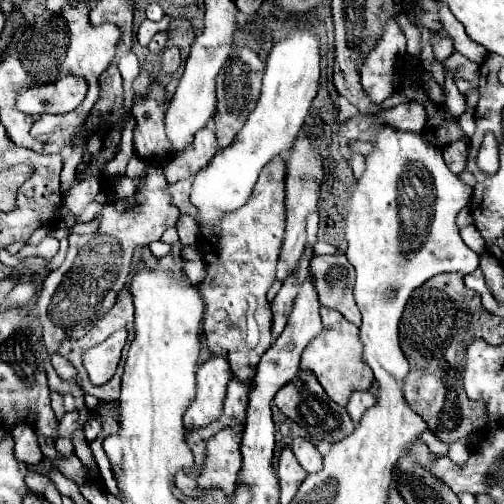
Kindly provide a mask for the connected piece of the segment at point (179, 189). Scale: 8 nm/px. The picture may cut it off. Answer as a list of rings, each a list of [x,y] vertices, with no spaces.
[[[185,179],[179,181],[175,185],[167,185],[167,191],[173,199],[173,205],[181,211],[181,213],[189,213],[191,217],[197,217],[197,211],[193,211],[193,205],[189,203],[189,193],[191,193],[191,181],[193,179]]]

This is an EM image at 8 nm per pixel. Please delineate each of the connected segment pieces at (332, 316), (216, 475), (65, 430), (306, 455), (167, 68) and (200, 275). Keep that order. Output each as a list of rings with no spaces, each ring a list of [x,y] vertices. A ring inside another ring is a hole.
[[[321,307],[321,319],[323,319],[323,331],[309,342],[301,355],[301,369],[311,371],[321,387],[327,391],[327,395],[345,407],[349,401],[351,391],[367,391],[373,383],[373,373],[365,363],[361,363],[361,339],[359,329],[349,323],[339,311]]]
[[[225,427],[207,441],[205,467],[197,477],[201,489],[221,487],[227,497],[233,493],[241,469],[241,437],[243,427]]]
[[[78,412],[66,413],[59,421],[59,437],[69,438],[72,436],[77,428],[77,415]]]
[[[297,437],[291,441],[291,449],[307,473],[321,471],[321,453],[317,451],[317,447],[311,441]]]
[[[167,47],[163,53],[161,53],[161,69],[159,73],[163,75],[173,75],[179,67],[179,51],[175,47]]]
[[[202,260],[184,261],[184,272],[194,284],[200,284],[206,275],[207,266]]]

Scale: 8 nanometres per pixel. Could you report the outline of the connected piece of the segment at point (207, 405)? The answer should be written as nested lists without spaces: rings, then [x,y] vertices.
[[[213,357],[197,369],[197,397],[187,409],[183,423],[187,429],[201,429],[217,421],[223,413],[227,383],[233,379],[227,359]]]

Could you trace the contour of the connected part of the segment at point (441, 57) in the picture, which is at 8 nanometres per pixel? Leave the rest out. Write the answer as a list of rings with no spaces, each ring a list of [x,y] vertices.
[[[439,33],[433,35],[431,39],[431,45],[433,45],[433,53],[435,53],[435,59],[437,61],[445,61],[455,49],[453,49],[453,41],[449,37],[443,37]]]

